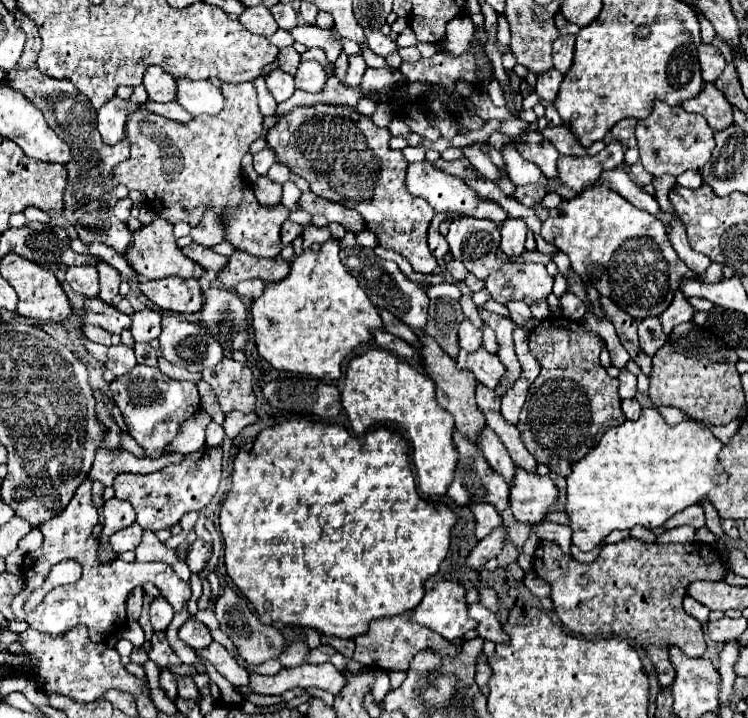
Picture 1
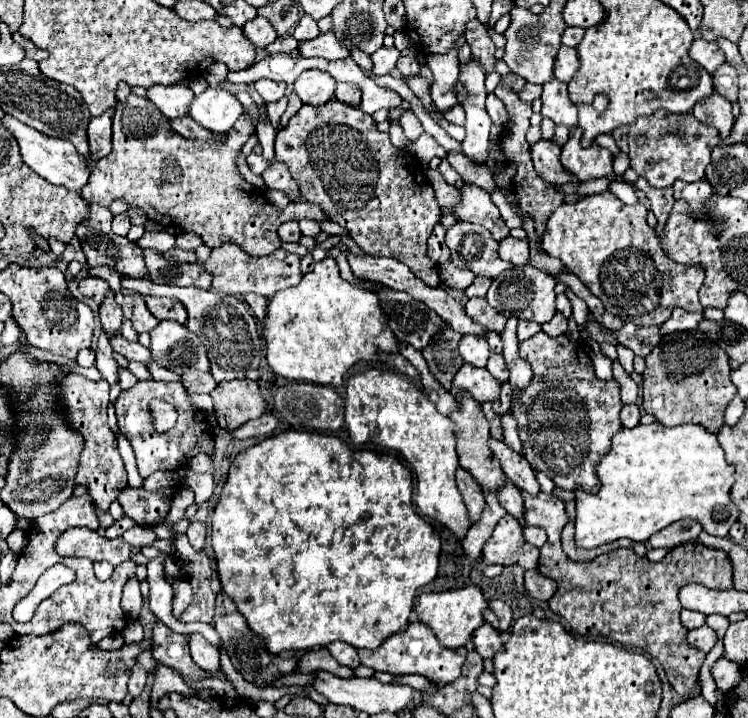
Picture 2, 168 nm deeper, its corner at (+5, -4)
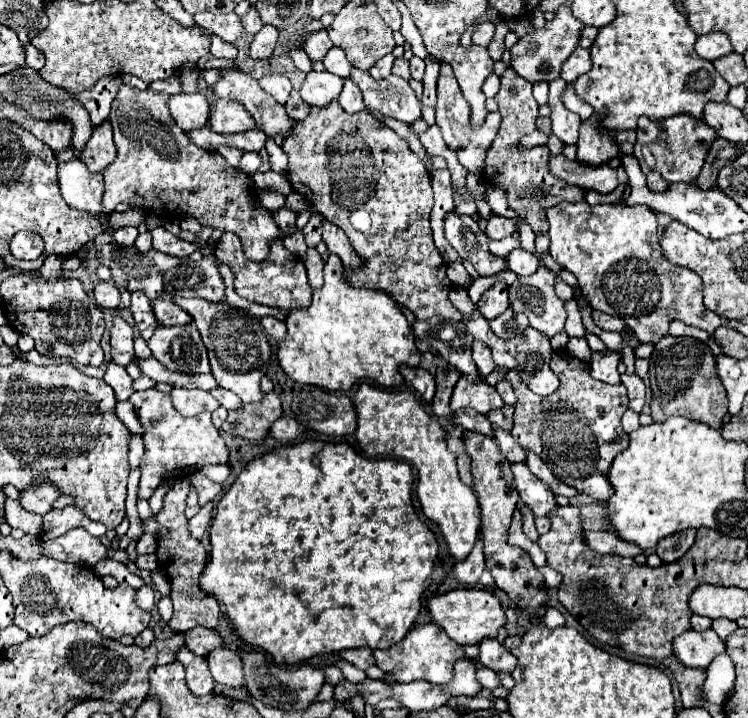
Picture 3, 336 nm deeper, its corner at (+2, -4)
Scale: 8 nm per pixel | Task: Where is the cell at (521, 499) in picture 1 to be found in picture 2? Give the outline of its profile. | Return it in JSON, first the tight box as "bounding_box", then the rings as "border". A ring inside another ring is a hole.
{"bounding_box":[522,490,732,696],"border":[[[522,490],[522,498],[524,524],[540,526],[548,534],[546,544],[540,548],[538,572],[558,582],[556,594],[548,600],[550,610],[562,616],[574,634],[584,640],[610,640],[646,650],[662,664],[672,688],[686,696],[694,688],[706,654],[686,642],[688,628],[684,628],[680,622],[678,590],[690,582],[700,582],[718,590],[732,588],[732,568],[728,576],[726,552],[714,548],[710,550],[698,542],[688,542],[672,548],[660,562],[640,558],[630,548],[618,548],[594,558],[592,562],[576,564],[560,546],[560,532],[568,522],[564,502],[546,492],[530,496]]]}

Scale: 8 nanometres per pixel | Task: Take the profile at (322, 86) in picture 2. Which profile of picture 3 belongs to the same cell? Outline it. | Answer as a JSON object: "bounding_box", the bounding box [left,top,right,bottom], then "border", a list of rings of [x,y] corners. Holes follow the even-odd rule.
{"bounding_box":[301,72,343,106],"border":[[[309,72],[303,86],[301,86],[301,98],[311,106],[327,106],[333,102],[343,88],[343,80],[339,76],[333,76],[331,72]]]}

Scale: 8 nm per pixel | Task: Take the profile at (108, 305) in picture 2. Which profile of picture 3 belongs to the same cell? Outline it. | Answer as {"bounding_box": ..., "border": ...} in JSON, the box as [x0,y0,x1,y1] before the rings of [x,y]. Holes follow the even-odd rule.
{"bounding_box":[109,316,135,368],"border":[[[115,316],[113,326],[109,328],[109,332],[111,332],[113,362],[125,368],[127,364],[131,364],[135,360],[135,350],[133,350],[135,334],[133,334],[133,328],[121,316]]]}

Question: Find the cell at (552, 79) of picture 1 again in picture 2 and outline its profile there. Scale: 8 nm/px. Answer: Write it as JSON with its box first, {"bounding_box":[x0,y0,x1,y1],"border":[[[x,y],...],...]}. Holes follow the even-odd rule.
{"bounding_box":[542,78,578,126],"border":[[[552,78],[550,82],[546,82],[542,86],[542,116],[550,118],[556,124],[564,124],[564,126],[572,126],[578,122],[576,118],[576,108],[568,98],[566,92],[566,84]]]}

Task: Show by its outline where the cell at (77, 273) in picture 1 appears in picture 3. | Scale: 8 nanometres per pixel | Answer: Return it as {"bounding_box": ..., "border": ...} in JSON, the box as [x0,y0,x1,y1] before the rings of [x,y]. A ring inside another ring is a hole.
{"bounding_box":[93,282,121,308],"border":[[[99,282],[93,290],[93,296],[95,296],[95,302],[99,308],[119,308],[121,304],[121,294],[119,294],[119,288],[113,284],[113,282]]]}

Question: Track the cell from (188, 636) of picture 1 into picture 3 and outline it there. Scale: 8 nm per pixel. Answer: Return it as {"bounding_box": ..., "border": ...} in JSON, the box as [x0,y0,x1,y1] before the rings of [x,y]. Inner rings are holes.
{"bounding_box":[209,648,245,688],"border":[[[215,648],[209,652],[209,668],[215,678],[215,682],[225,684],[229,688],[245,686],[245,676],[243,676],[243,662],[241,656],[229,648]]]}

